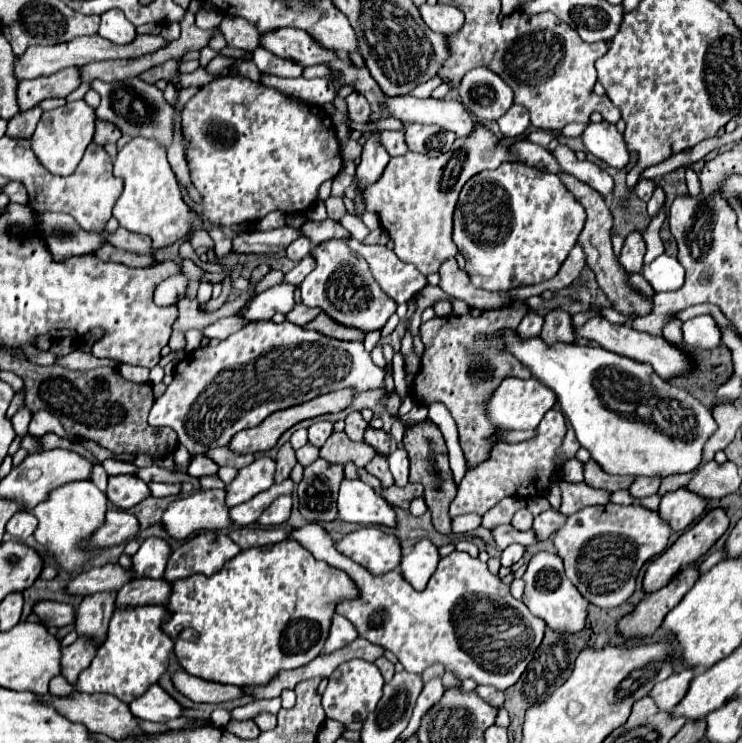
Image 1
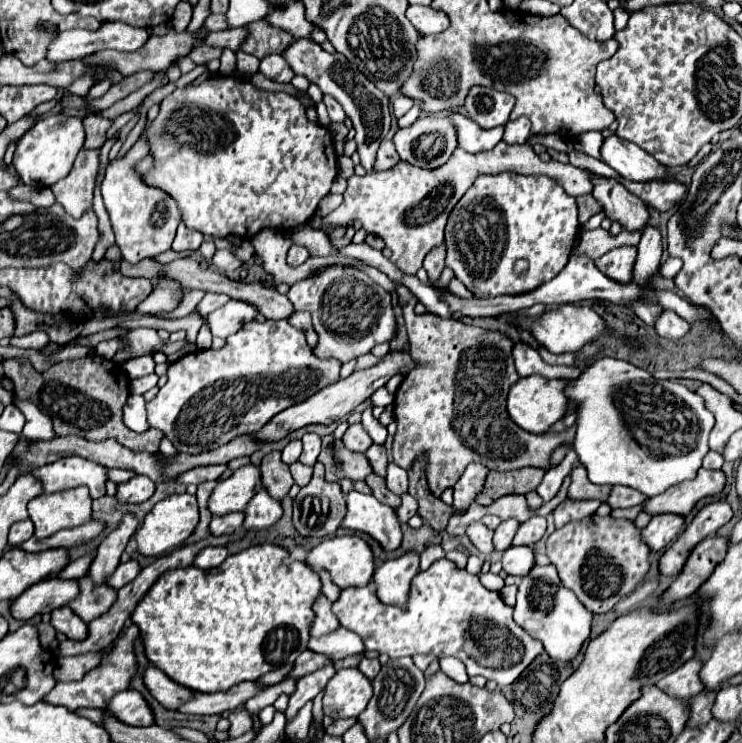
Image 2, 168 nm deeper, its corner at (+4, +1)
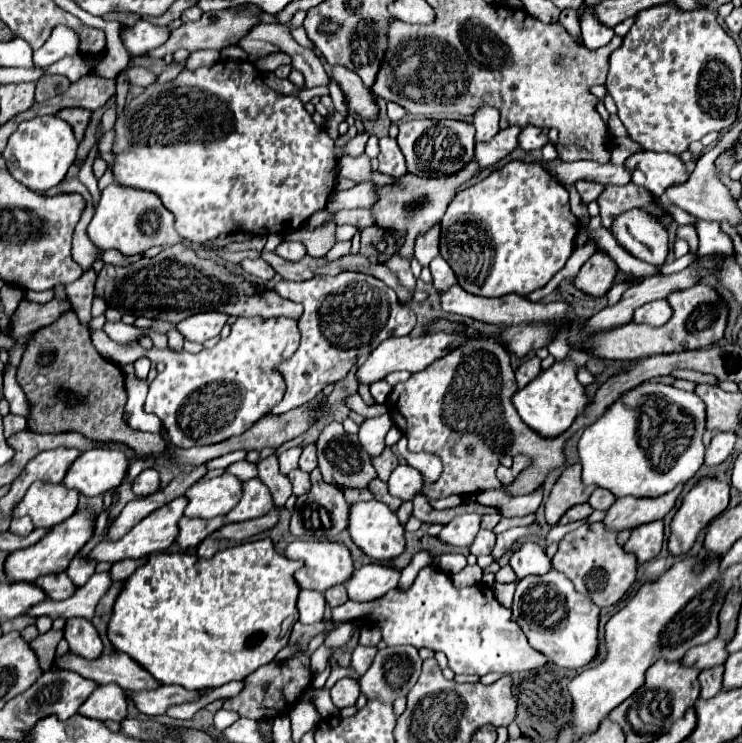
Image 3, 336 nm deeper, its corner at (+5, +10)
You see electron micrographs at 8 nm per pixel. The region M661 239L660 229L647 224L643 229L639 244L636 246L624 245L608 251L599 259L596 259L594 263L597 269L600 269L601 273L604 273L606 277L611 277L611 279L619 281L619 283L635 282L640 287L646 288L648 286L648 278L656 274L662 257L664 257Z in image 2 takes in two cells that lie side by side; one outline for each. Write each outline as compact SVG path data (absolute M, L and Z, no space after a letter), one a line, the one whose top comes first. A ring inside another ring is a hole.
M647 224L641 235L641 242L636 245L637 259L634 262L633 282L642 288L648 286L648 278L656 274L663 254L661 231L658 227Z
M624 245L608 251L594 262L606 277L619 283L633 282L634 262L637 259L636 246Z

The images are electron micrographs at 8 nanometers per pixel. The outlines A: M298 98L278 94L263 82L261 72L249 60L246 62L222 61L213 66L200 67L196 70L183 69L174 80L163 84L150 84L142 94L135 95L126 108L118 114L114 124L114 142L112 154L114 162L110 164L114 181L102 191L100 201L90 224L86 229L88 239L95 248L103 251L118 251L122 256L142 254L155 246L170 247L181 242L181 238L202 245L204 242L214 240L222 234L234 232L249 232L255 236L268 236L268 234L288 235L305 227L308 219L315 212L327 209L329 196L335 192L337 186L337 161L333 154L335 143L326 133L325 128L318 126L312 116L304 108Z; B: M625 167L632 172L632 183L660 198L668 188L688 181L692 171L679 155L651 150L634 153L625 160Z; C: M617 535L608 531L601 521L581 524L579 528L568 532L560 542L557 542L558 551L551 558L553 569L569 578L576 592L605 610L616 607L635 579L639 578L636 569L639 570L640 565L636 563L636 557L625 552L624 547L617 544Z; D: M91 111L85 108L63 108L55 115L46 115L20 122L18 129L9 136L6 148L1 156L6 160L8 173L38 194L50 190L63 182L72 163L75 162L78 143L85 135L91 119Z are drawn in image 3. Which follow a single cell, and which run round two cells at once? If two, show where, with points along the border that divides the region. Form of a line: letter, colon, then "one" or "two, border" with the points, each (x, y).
A: two, border (113, 182), (124, 187), (151, 191), (173, 215), (173, 227), (181, 237)
B: one
C: one
D: two, border (54, 115), (62, 119), (71, 128), (78, 142)

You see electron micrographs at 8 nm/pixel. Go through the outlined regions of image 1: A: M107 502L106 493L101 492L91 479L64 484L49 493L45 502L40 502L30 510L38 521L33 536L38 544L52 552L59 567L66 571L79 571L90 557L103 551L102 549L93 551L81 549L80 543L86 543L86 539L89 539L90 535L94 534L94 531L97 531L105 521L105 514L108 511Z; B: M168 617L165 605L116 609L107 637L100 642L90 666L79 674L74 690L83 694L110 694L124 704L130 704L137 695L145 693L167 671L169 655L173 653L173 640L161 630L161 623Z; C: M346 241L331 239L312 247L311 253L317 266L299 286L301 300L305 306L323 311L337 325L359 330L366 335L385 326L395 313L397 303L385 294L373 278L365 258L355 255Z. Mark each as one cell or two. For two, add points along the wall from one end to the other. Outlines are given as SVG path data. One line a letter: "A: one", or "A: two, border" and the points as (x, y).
A: one
B: one
C: one

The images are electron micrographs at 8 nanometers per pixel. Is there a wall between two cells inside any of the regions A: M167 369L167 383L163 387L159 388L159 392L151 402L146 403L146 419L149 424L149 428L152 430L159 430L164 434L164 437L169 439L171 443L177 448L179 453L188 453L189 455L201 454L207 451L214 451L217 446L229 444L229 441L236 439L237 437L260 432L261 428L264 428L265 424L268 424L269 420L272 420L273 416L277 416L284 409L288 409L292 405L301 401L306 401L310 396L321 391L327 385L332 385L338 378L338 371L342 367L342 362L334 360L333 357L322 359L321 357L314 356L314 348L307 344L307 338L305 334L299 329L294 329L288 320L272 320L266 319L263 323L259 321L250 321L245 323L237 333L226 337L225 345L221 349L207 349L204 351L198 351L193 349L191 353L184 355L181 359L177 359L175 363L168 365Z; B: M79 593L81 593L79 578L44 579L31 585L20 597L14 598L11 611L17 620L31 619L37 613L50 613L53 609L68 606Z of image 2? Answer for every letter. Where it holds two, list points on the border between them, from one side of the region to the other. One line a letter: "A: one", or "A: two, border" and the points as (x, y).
A: one
B: one

